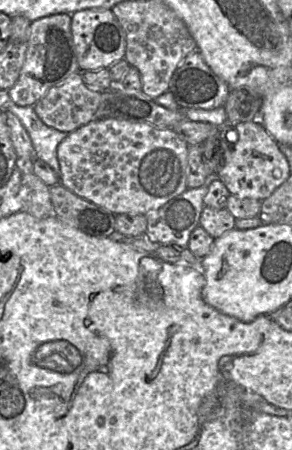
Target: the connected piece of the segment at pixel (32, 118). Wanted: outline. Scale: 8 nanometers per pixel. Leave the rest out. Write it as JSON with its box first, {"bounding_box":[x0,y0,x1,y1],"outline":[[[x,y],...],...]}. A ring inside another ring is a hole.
{"bounding_box":[5,101,68,178],"outline":[[[10,101],[5,110],[15,114],[27,130],[34,148],[34,159],[46,162],[60,178],[57,147],[68,133],[44,124],[35,113],[33,106],[22,107]]]}

